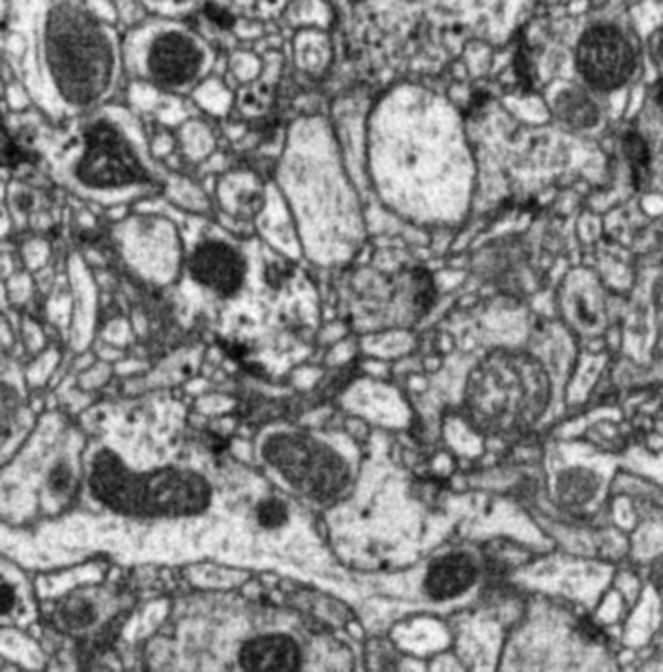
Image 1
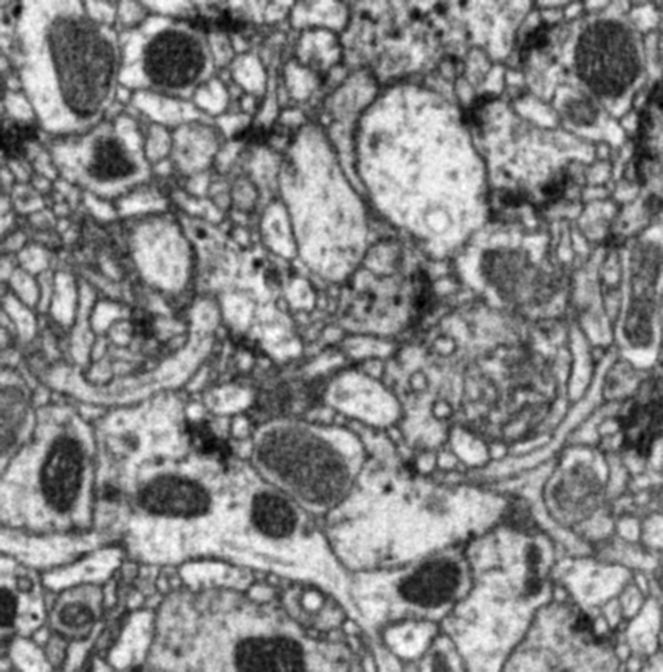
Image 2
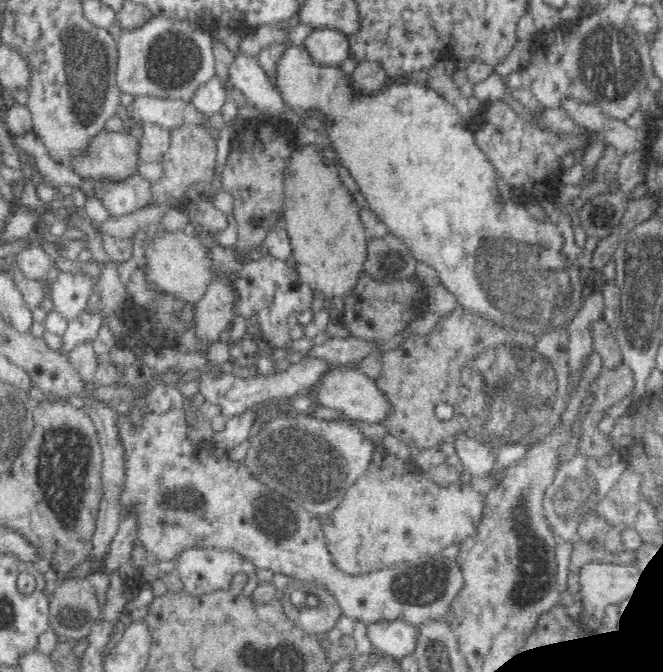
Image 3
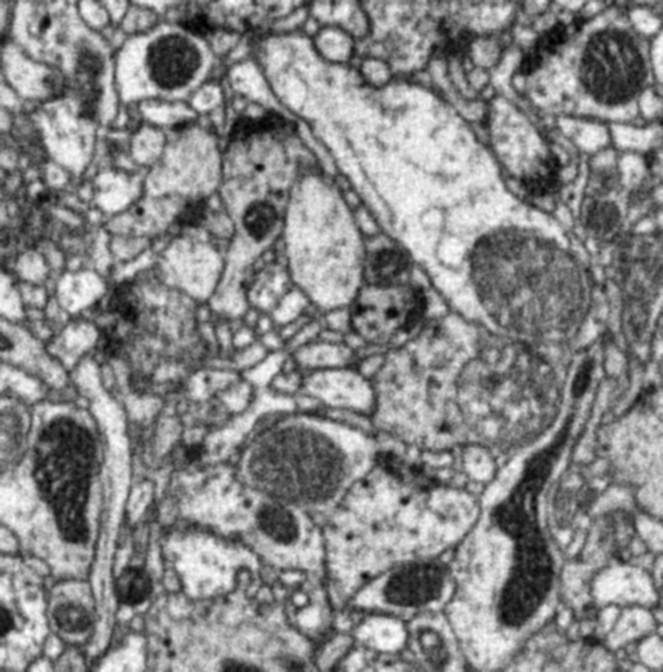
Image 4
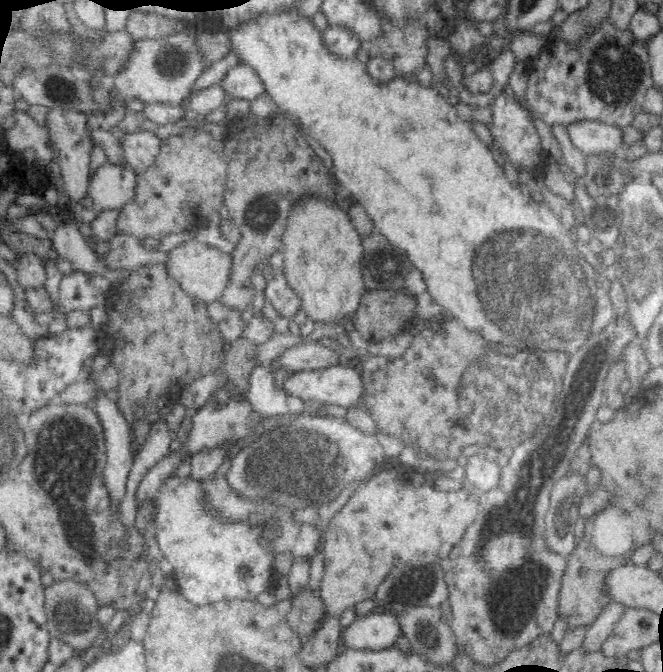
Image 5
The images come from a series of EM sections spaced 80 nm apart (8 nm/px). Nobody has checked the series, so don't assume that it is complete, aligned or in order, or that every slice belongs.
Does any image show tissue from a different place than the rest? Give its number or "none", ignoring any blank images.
none

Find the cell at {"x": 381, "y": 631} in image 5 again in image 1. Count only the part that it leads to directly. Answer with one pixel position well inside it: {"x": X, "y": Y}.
{"x": 426, "y": 636}

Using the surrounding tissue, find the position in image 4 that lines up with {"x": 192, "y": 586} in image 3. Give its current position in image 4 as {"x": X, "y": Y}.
{"x": 192, "y": 586}

